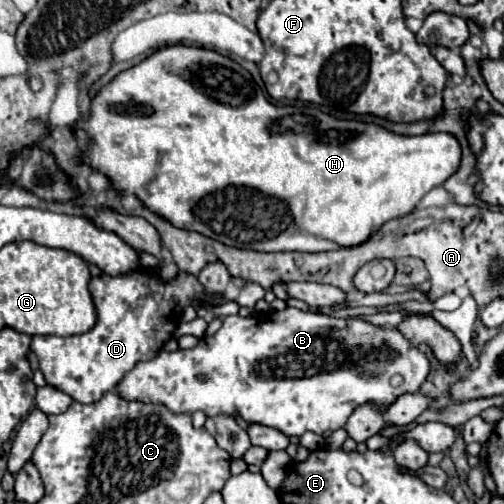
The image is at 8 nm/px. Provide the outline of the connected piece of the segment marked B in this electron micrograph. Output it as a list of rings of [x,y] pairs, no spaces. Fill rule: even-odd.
[[[293,307],[279,311],[279,321],[275,315],[275,311],[269,311],[253,313],[249,317],[225,317],[215,337],[203,337],[193,349],[179,349],[175,353],[161,351],[155,359],[139,363],[123,377],[117,391],[125,399],[163,403],[173,413],[195,413],[201,409],[207,417],[213,417],[221,413],[233,415],[235,409],[239,409],[247,423],[269,425],[287,437],[301,437],[305,431],[323,435],[325,431],[341,429],[347,417],[365,403],[373,403],[377,409],[387,409],[397,397],[417,393],[429,375],[431,367],[427,355],[397,327],[389,329],[355,317],[333,317],[325,313],[315,321],[315,313],[305,313]],[[393,375],[403,377],[399,387],[391,385]]]

